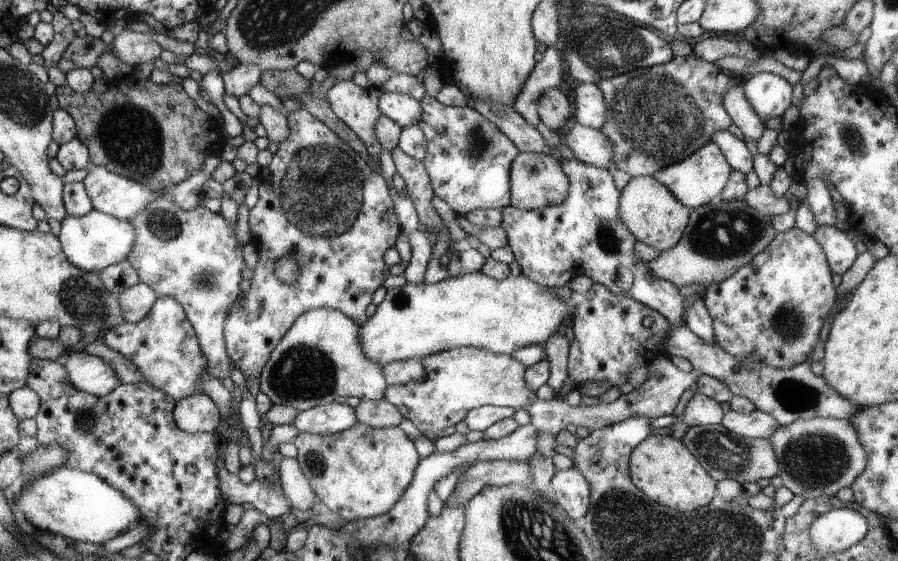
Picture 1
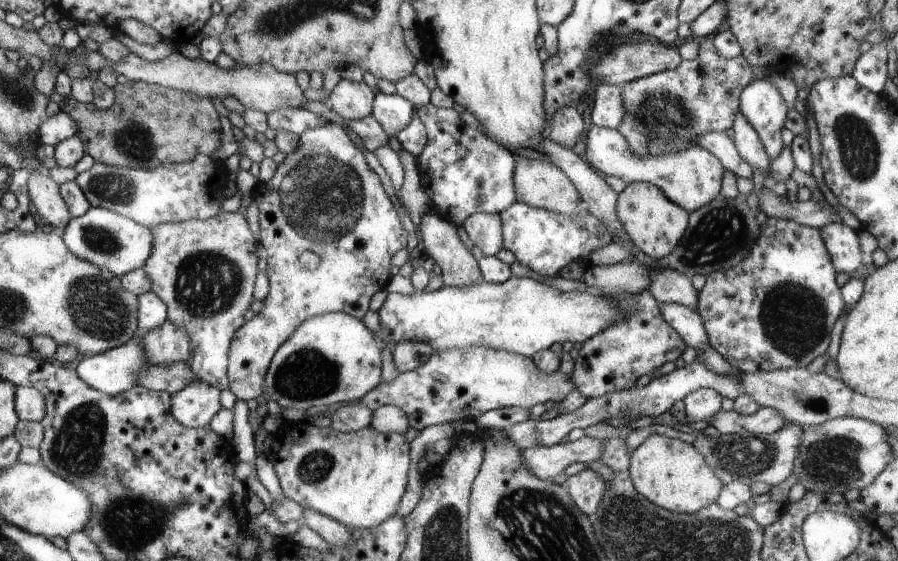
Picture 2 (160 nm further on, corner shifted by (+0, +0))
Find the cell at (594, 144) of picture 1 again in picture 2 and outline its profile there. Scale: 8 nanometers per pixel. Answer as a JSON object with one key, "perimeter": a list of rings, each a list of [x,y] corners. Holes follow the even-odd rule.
{"perimeter":[[[592,126],[586,136],[584,159],[601,175],[622,178],[626,184],[643,182],[657,186],[668,200],[681,206],[689,213],[708,204],[721,191],[723,164],[711,152],[700,145],[690,145],[679,151],[661,155],[636,154],[618,129]]]}

